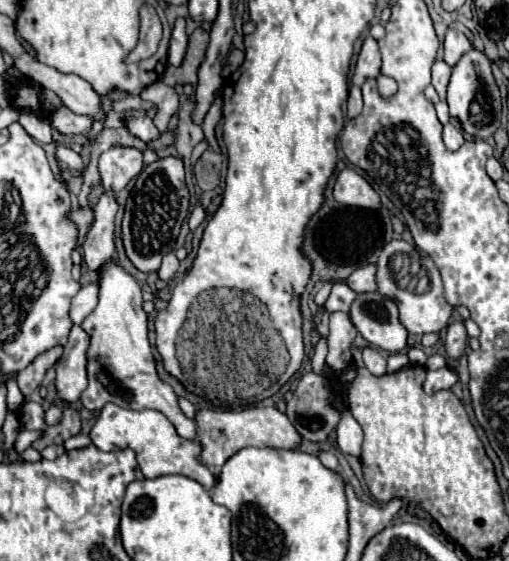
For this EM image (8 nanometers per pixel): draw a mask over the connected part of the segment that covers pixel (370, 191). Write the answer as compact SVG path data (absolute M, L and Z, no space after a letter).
M345 167L335 181L333 197L349 207L367 207L377 209L379 207L379 195L377 191L353 169Z

